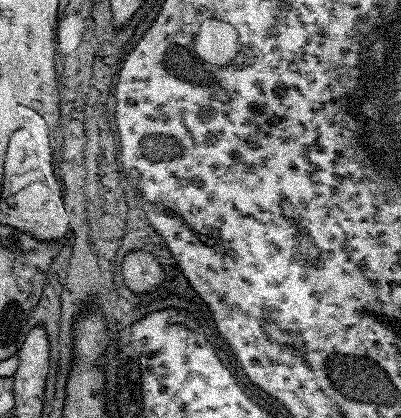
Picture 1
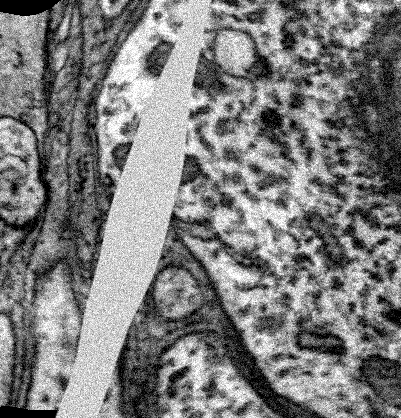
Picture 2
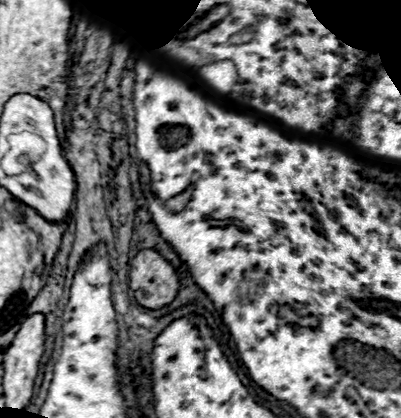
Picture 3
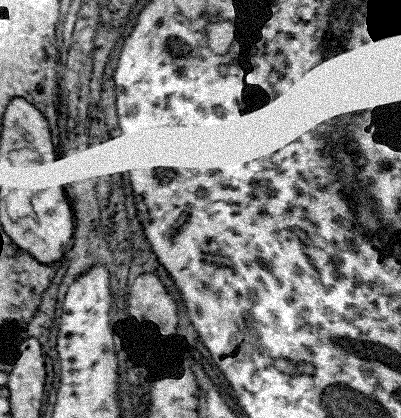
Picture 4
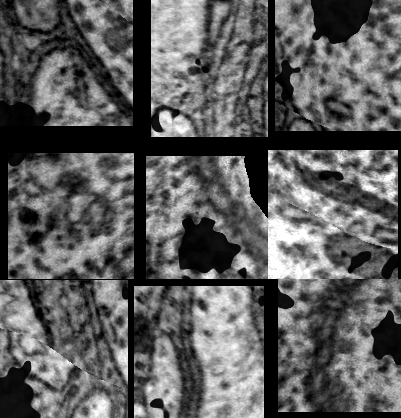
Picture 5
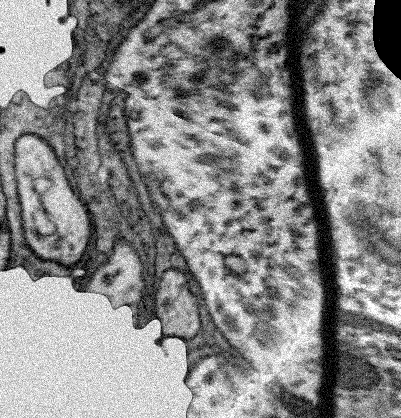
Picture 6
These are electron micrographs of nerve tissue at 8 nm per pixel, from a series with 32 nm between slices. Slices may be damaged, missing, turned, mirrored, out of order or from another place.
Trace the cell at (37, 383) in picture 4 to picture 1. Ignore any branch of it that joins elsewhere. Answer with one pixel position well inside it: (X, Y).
(29, 381)

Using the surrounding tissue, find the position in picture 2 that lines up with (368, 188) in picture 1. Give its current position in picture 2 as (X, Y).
(393, 197)

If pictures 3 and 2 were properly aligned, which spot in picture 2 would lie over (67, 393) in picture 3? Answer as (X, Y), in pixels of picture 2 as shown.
(43, 400)

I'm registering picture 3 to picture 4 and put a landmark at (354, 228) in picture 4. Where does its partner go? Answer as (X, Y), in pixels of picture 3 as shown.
(352, 184)

